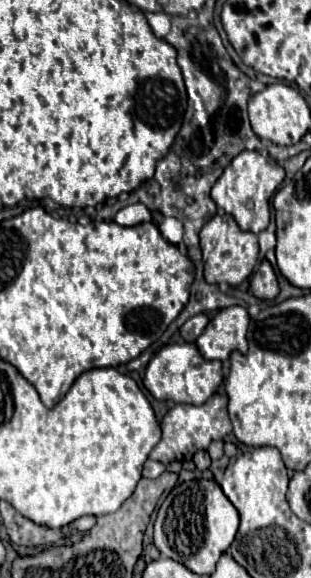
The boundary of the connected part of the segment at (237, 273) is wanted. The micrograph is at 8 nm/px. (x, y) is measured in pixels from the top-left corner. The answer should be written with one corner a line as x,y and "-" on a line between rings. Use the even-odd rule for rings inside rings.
217,213
203,229
201,229
201,253
205,263
205,279
207,283
221,283
225,281
231,287
243,283
255,269
259,257
257,235
249,231
241,231
235,219
227,213

